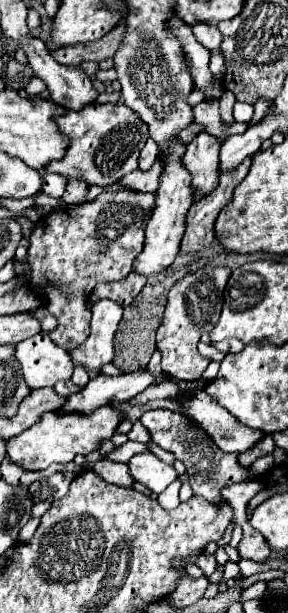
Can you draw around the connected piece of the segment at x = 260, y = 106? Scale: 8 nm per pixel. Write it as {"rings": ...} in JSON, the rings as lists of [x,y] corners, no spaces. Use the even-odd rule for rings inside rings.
{"rings":[[[260,98],[255,104],[254,104],[254,114],[250,121],[251,124],[258,123],[261,119],[264,118],[264,116],[267,113],[268,108],[270,107],[270,104],[272,103],[272,100],[266,100],[265,98]]]}

